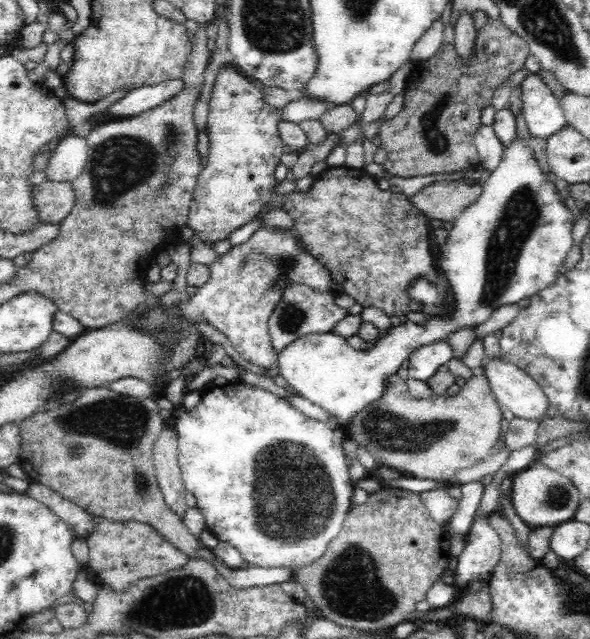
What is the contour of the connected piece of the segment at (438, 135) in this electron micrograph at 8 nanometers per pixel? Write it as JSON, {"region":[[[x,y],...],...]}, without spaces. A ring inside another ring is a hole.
{"region":[[[492,21],[492,23],[488,23],[488,25],[492,25],[488,31],[486,31],[486,29],[484,29],[484,31],[477,31],[477,38],[473,51],[474,57],[472,57],[472,63],[470,63],[470,65],[465,65],[465,63],[461,61],[460,57],[458,57],[454,43],[442,44],[438,48],[438,51],[430,59],[427,61],[420,61],[415,65],[412,71],[412,77],[409,78],[407,87],[404,91],[404,108],[400,111],[400,113],[398,113],[398,115],[396,115],[396,117],[386,120],[379,130],[380,139],[382,140],[382,147],[384,147],[384,150],[387,153],[387,159],[383,161],[383,167],[390,173],[390,175],[396,175],[396,177],[404,177],[404,179],[408,179],[408,177],[416,177],[416,175],[432,175],[432,173],[458,173],[458,171],[466,172],[480,165],[479,154],[477,153],[477,148],[475,147],[475,134],[481,127],[480,118],[482,110],[492,104],[493,95],[502,84],[508,81],[514,73],[518,73],[522,71],[522,69],[525,69],[525,63],[530,55],[528,44],[520,36],[512,33],[512,30],[508,30],[508,28],[504,27],[504,24],[502,24],[501,21]],[[489,39],[496,39],[499,43],[497,52],[491,56],[486,54],[486,42]]]}

